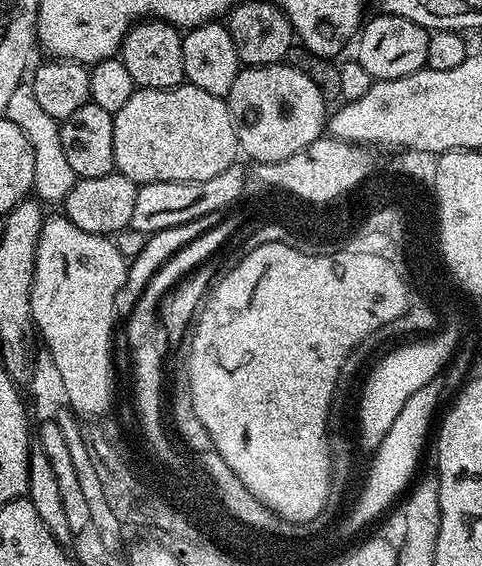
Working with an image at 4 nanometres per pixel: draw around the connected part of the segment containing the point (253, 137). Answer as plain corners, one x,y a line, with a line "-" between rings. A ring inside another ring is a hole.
290,63
280,65
252,65
239,68
228,98
238,148
251,157
251,162
276,163
304,151
317,137
323,136
328,125
328,108
322,98
322,89
306,73
293,69

